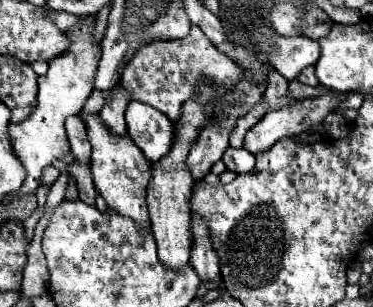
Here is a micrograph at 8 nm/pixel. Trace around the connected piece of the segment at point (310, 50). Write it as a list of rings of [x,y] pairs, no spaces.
[[[277,35],[271,43],[263,43],[261,53],[269,53],[269,61],[287,81],[295,79],[307,65],[315,65],[319,59],[319,43],[307,37],[283,37]]]

